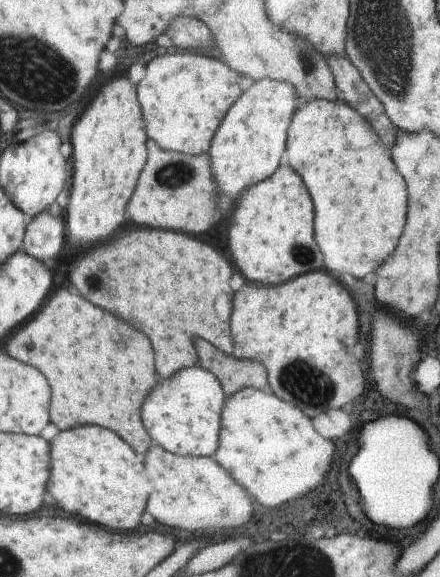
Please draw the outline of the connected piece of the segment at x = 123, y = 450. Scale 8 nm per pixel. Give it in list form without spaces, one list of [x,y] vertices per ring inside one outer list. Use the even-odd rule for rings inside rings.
[[[75,426],[52,439],[51,476],[48,492],[64,512],[80,516],[88,522],[130,532],[140,524],[140,516],[154,484],[146,476],[143,456],[136,454],[113,430],[103,426]]]

